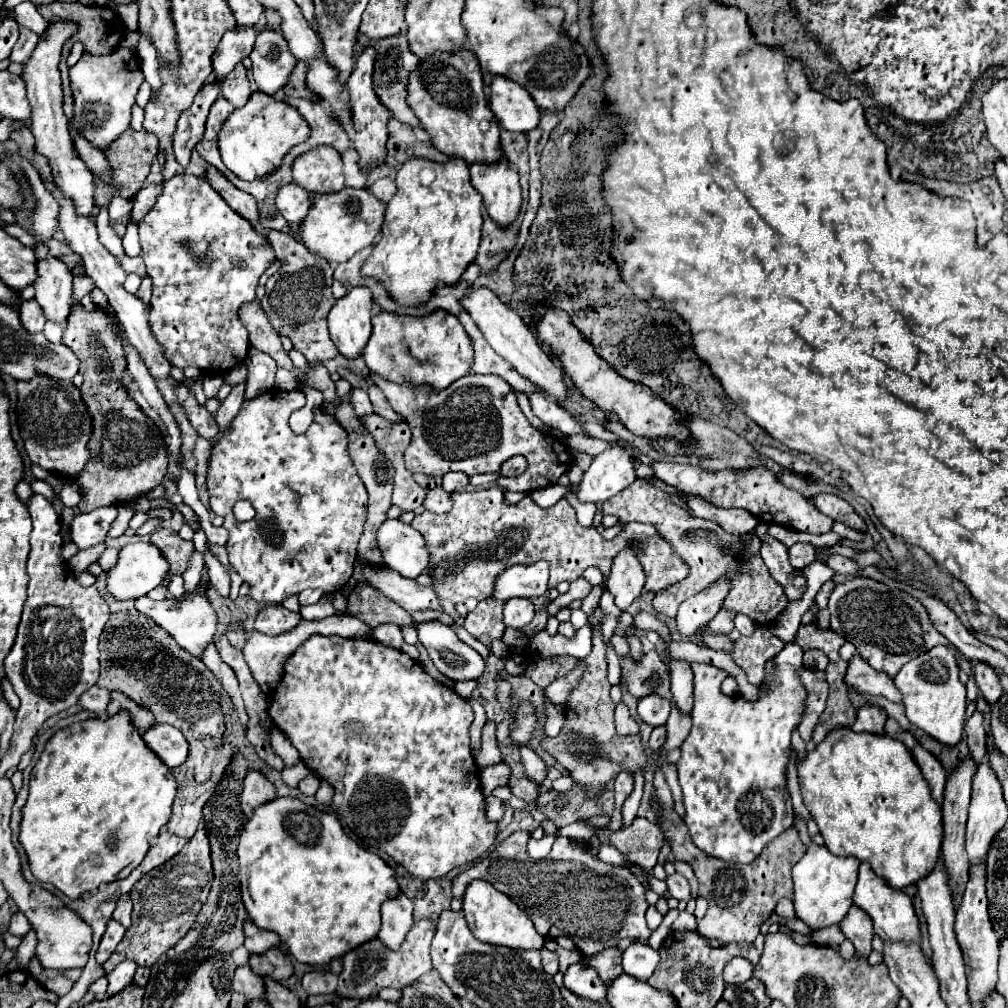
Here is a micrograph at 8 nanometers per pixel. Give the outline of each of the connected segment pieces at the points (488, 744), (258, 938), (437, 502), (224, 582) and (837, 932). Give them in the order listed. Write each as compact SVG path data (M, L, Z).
M487 720L485 728L483 728L483 744L481 744L481 752L475 754L475 762L479 768L487 768L493 764L503 762L499 744L497 744L497 736L495 736L495 722Z
M251 920L245 922L245 944L243 944L251 954L261 954L267 952L269 948L279 948L281 940L279 934L271 930L261 930L257 928Z
M433 488L427 492L427 498L423 502L423 506L435 514L443 514L451 510L451 494L443 492L443 488Z
M205 547L205 563L209 568L210 586L215 588L223 597L228 597L230 592L230 576L218 559Z
M833 925L824 929L813 931L808 934L811 940L819 945L840 946L845 940L845 936L839 925Z

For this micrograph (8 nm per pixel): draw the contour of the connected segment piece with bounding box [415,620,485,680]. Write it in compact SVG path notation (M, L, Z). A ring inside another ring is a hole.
M425 620L417 622L415 628L419 642L441 674L453 680L477 680L483 674L485 662L479 652L461 642L449 626L439 620Z

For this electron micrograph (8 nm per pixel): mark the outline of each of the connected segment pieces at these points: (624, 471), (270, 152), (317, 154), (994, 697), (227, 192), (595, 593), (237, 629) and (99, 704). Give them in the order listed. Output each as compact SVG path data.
M613 446L593 458L589 470L583 474L577 498L581 502L603 504L611 496L637 480L637 454L629 446Z
M263 92L251 94L249 102L235 108L219 132L219 152L223 164L243 180L255 180L271 174L283 162L287 152L309 136L307 120L289 104L275 100Z
M321 146L301 154L293 164L293 182L313 194L343 190L345 176L339 152L331 146Z
M977 662L975 668L973 668L973 676L975 676L975 680L977 680L977 686L979 686L983 698L985 698L989 704L997 702L999 696L1001 696L1001 692L1003 692L997 672L995 672L989 664Z
M211 166L207 168L207 182L223 196L223 200L239 216L243 216L253 226L259 224L259 210L257 210L257 200L255 198L251 198L247 192L241 192L239 188L235 188L229 180L225 180L225 176L217 168L211 168Z
M595 586L595 588L591 590L591 594L583 600L581 610L587 612L587 614L593 614L593 610L599 606L599 598L601 598L601 594L603 594L603 586Z
M234 624L233 626L230 626L226 636L234 648L243 650L247 640L245 638L244 628L241 624Z
M93 686L93 688L89 688L87 692L83 692L83 696L79 696L79 704L81 704L85 710L91 710L91 712L103 716L103 714L105 714L105 708L107 708L107 704L109 704L109 700L111 700L109 696L111 696L109 690L99 688L99 686Z

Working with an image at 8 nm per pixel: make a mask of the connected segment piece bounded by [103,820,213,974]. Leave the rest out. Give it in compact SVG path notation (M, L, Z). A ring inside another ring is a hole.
M201 820L195 836L185 844L185 848L177 856L173 856L167 864L153 868L133 886L133 926L119 942L115 954L111 954L111 958L103 964L105 972L109 974L123 960L133 960L139 966L153 966L161 954L173 948L191 930L201 906L207 900L211 880L211 848L205 824Z

